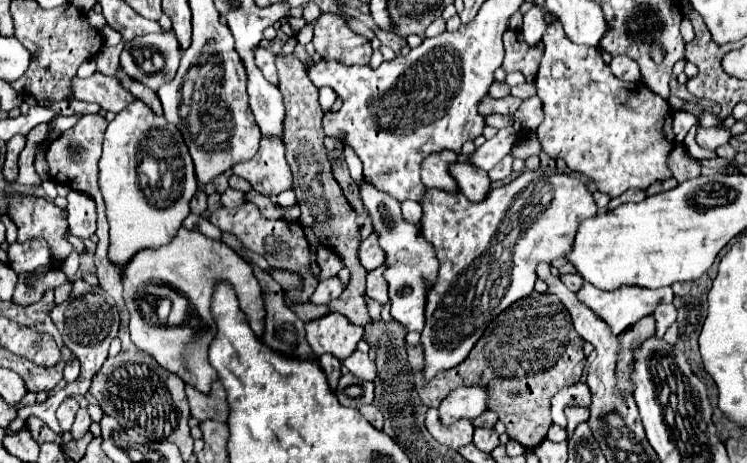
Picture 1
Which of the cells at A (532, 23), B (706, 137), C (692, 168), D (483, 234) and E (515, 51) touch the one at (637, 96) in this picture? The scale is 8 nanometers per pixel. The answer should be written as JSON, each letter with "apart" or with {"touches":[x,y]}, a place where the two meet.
{"A":{"touches":[544,32]},"B":"apart","C":{"touches":[667,159]},"D":{"touches":[580,176]},"E":{"touches":[538,65]}}

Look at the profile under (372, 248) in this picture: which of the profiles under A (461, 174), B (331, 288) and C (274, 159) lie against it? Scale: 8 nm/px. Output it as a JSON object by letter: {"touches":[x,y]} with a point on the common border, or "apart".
{"A":"apart","B":"apart","C":"apart"}

